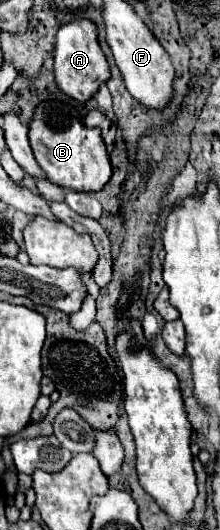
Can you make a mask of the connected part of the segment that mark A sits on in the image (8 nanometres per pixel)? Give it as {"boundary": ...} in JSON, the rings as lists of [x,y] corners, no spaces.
{"boundary":[[[74,20],[58,30],[54,48],[54,76],[58,88],[78,102],[90,100],[98,92],[100,84],[104,84],[110,78],[110,68],[98,44],[98,28],[94,22]]]}

